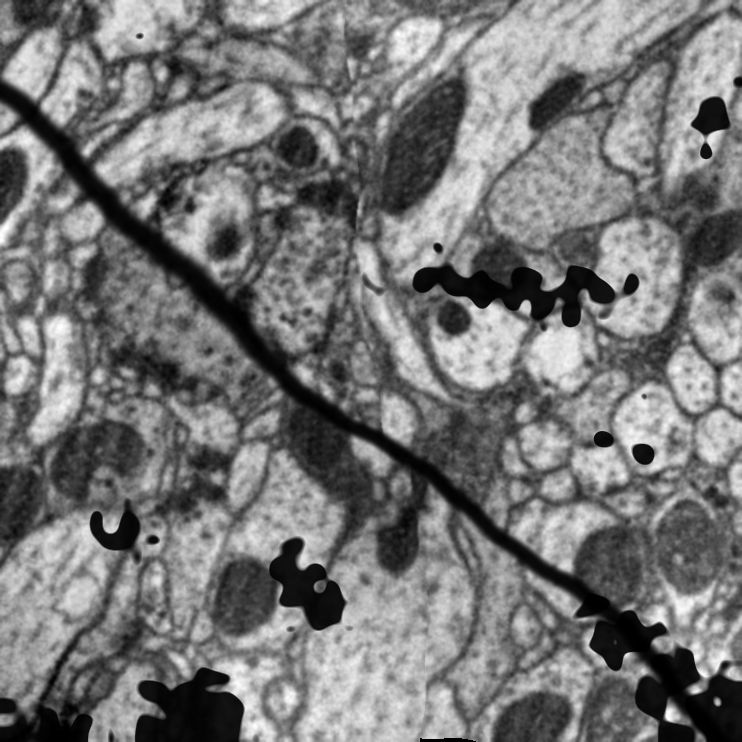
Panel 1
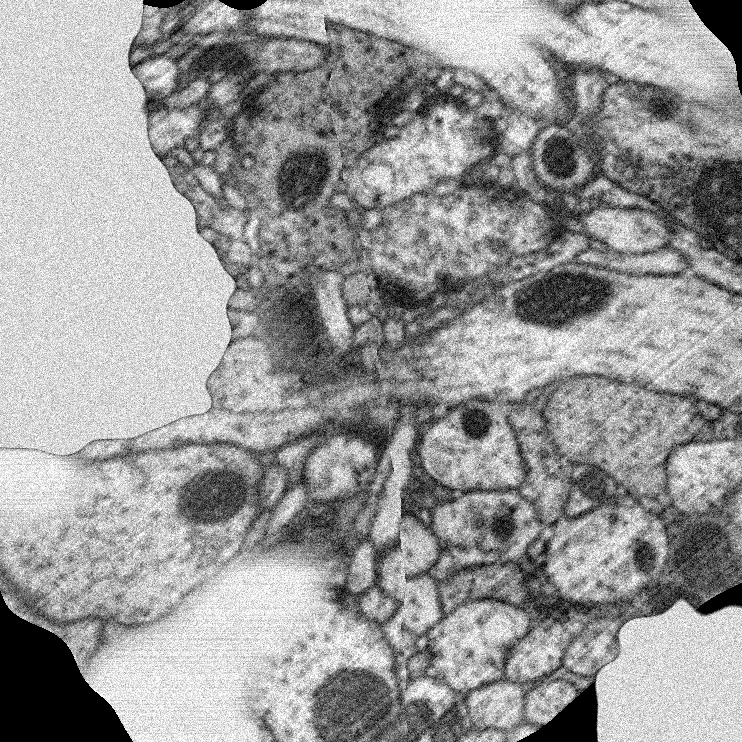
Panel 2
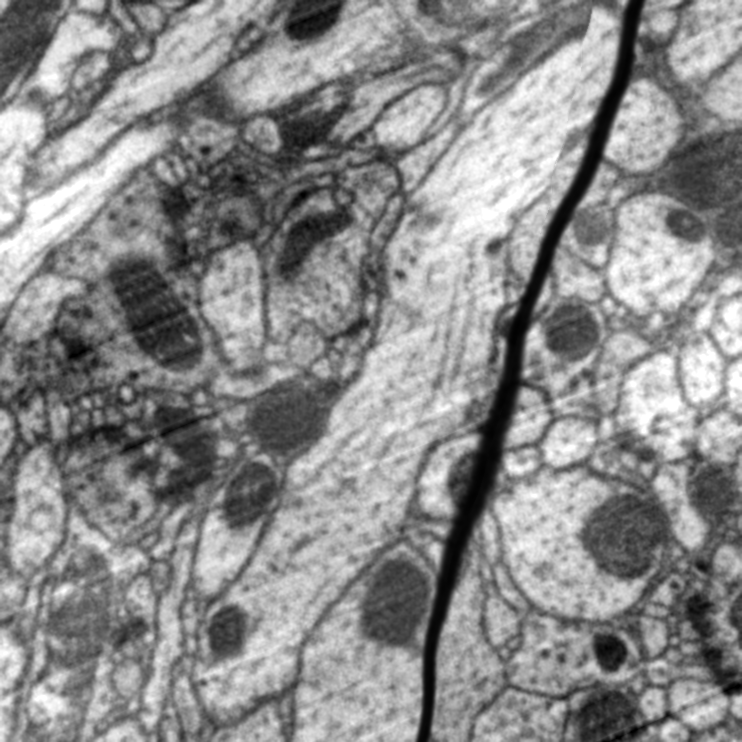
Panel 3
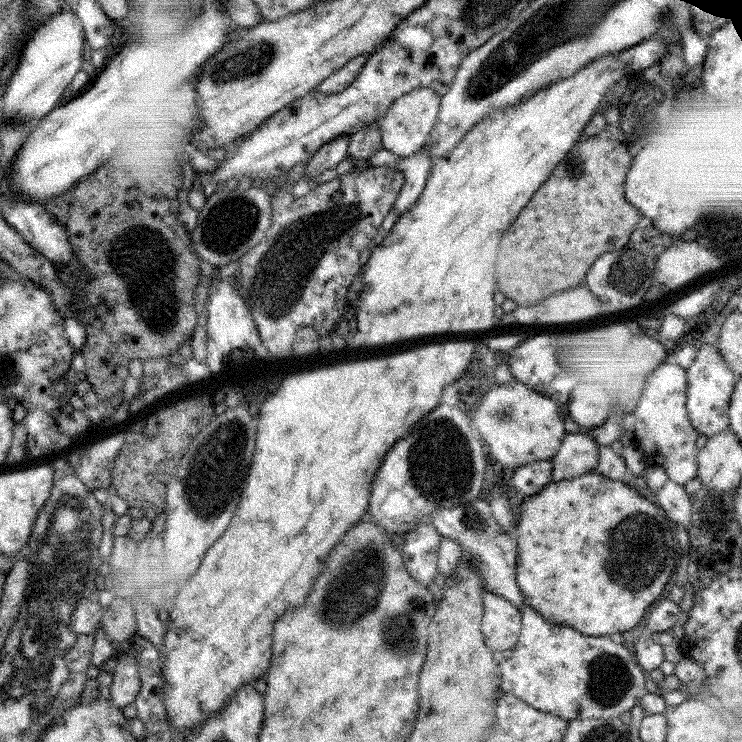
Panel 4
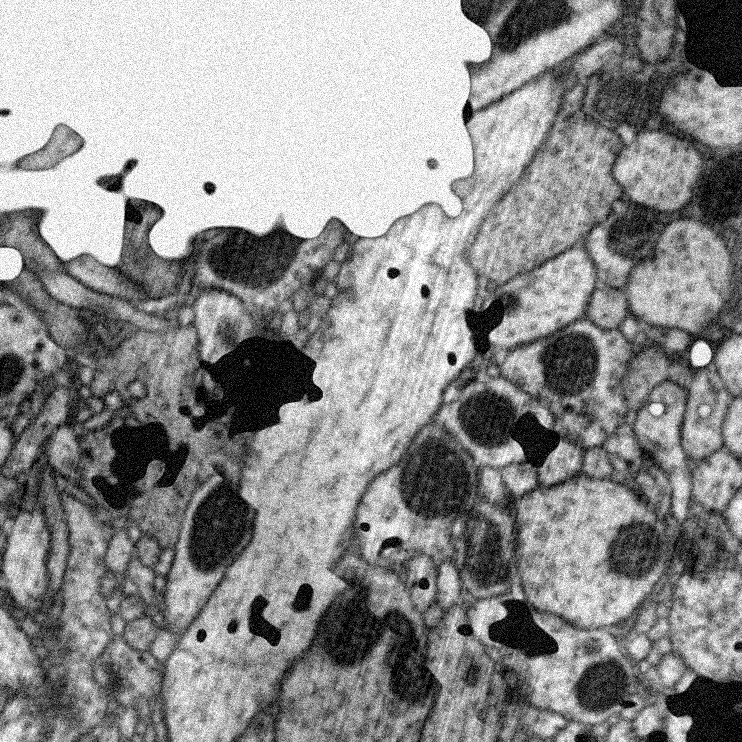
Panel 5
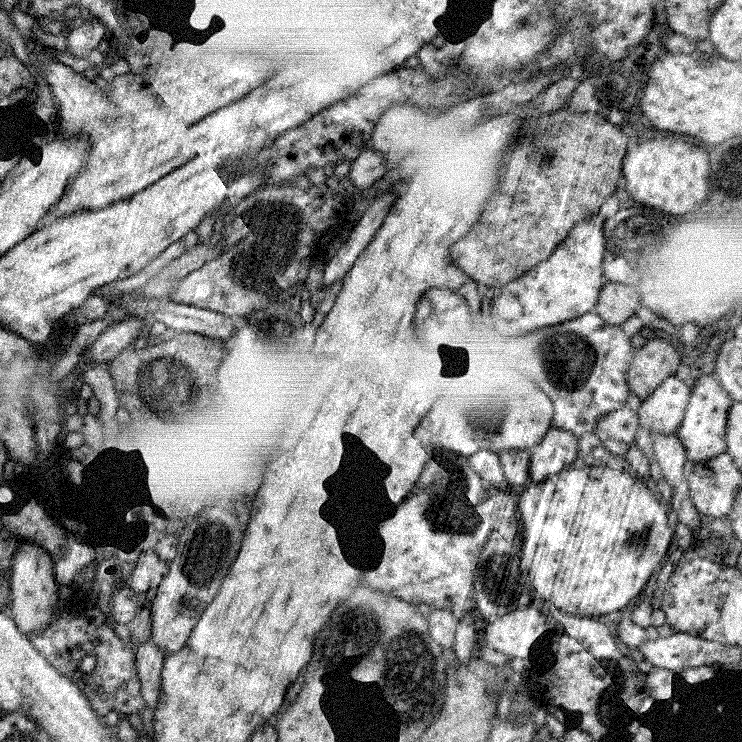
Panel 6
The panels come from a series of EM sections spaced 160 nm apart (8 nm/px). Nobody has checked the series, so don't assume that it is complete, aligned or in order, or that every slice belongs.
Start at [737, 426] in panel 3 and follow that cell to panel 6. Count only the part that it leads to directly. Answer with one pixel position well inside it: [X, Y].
[712, 486]

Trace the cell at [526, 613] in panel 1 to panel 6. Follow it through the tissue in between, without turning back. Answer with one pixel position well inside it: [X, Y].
[523, 634]

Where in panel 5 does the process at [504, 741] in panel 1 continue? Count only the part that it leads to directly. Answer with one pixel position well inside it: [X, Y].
[547, 725]

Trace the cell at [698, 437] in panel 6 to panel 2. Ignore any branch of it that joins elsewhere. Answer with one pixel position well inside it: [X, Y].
[540, 652]

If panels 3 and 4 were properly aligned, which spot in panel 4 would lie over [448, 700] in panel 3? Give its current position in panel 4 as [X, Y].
[443, 710]

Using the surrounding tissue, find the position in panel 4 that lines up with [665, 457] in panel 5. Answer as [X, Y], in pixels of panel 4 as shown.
[669, 447]

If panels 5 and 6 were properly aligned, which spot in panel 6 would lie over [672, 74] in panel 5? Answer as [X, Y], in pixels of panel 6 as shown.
[672, 70]

